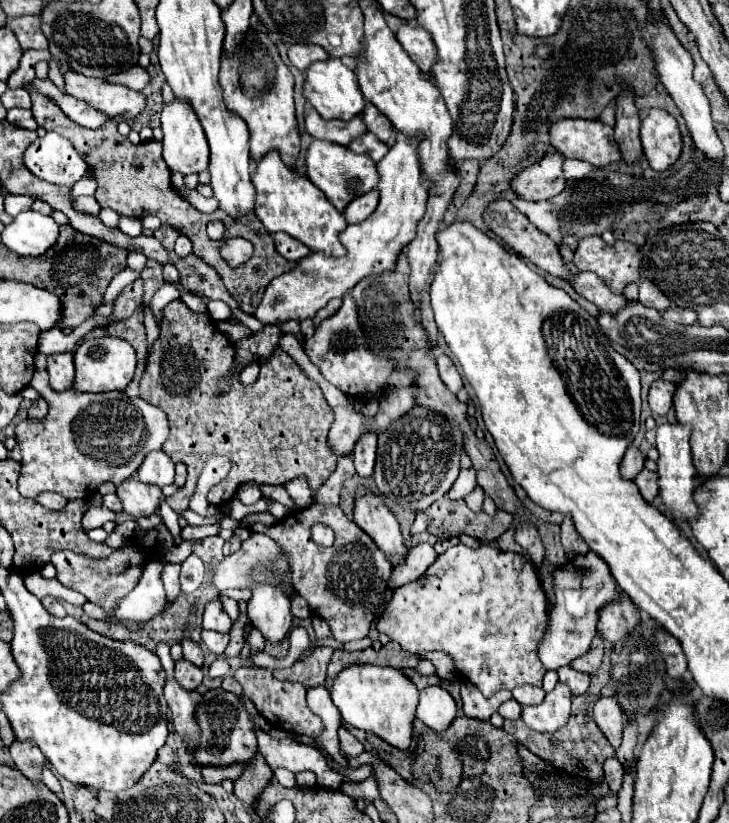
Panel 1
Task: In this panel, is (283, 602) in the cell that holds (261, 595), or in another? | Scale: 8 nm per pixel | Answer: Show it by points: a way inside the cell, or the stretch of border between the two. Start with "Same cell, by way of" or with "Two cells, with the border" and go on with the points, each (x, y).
Same cell, by way of (272, 606)

